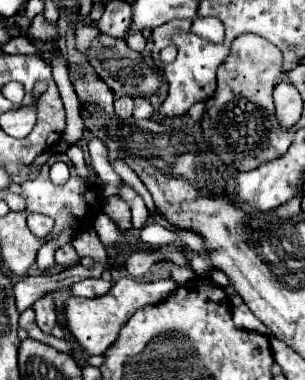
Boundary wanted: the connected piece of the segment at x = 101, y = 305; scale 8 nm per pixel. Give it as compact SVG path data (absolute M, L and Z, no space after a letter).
M123 277L103 297L97 297L97 299L69 297L69 301L65 305L67 327L85 353L101 355L109 349L109 345L113 345L117 341L119 329L125 325L125 321L127 321L127 317L131 317L131 313L135 313L143 305L151 305L153 301L163 301L163 297L167 297L167 293L171 293L175 289L175 285L177 283L171 279L141 283L141 281L135 281L131 277Z

